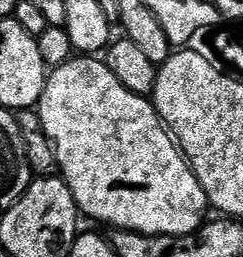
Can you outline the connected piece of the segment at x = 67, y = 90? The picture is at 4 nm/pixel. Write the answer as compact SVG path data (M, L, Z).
M79 54L72 59L66 60L59 68L50 69L47 85L43 88L37 111L45 134L55 146L62 179L66 180L69 190L75 199L75 204L79 207L79 211L84 217L92 216L93 219L100 220L103 224L112 224L110 227L115 230L140 232L141 234L153 234L154 236L193 234L204 224L206 216L203 215L209 212L205 190L195 176L195 171L187 163L187 158L183 155L178 143L173 139L163 121L159 119L154 103L146 96L133 94L133 90L125 90L125 86L121 86L121 82L117 82L113 70L109 70L109 66L102 59L96 58L91 54Z

